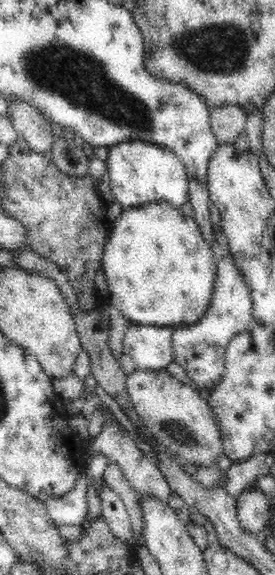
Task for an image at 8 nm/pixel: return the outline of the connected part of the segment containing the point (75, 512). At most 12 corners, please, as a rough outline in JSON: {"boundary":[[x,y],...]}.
{"boundary":[[85,470],[77,486],[45,500],[55,524],[79,526],[87,517],[90,483]]}

